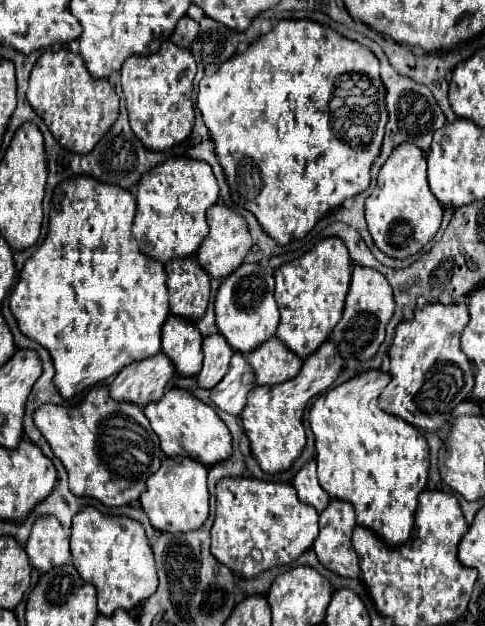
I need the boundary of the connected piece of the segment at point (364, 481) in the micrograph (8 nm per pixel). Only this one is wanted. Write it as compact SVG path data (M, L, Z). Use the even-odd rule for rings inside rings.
M365 371L335 389L321 393L311 411L309 423L315 433L315 461L319 467L321 487L333 497L349 501L357 515L357 525L365 525L373 529L377 537L385 541L385 545L401 545L409 539L413 529L413 517L417 509L417 497L427 487L427 471L429 471L429 445L421 431L403 421L401 417L389 415L379 409L377 397L381 389L391 381L391 377L383 371Z

